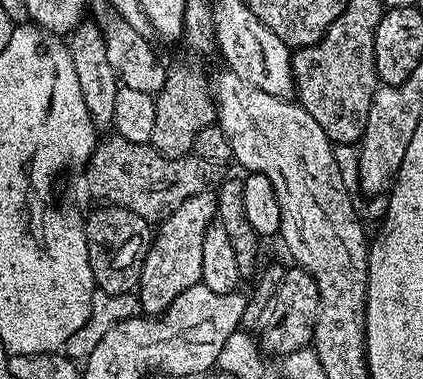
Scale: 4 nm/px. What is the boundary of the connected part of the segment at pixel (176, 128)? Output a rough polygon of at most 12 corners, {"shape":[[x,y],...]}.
{"shape":[[171,69],[150,143],[187,157],[186,138],[217,123],[209,77]]}

